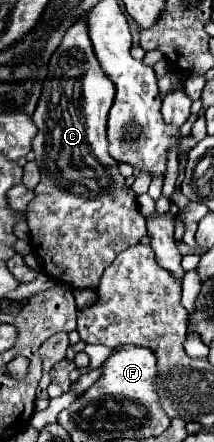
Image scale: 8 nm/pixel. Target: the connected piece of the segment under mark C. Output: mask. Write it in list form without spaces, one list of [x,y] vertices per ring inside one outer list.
[[[75,22],[75,26],[71,26],[71,30],[63,36],[59,50],[51,56],[43,92],[33,112],[33,120],[39,128],[33,140],[33,152],[41,170],[41,182],[35,188],[35,198],[27,208],[31,248],[43,260],[43,272],[69,288],[99,286],[105,268],[115,260],[119,250],[125,250],[147,236],[145,218],[139,212],[137,196],[125,184],[115,158],[109,154],[107,116],[113,96],[115,86],[107,74],[103,74],[103,68],[95,58],[91,40],[87,38],[87,26],[83,26],[83,22]]]

